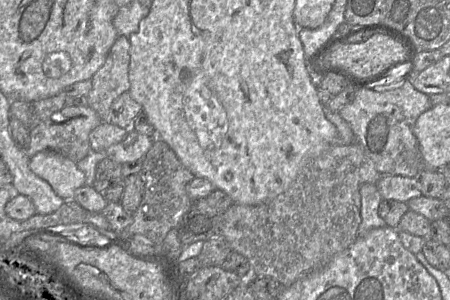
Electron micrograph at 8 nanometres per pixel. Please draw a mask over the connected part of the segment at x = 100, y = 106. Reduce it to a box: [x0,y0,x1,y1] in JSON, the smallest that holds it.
[87,35,130,122]

